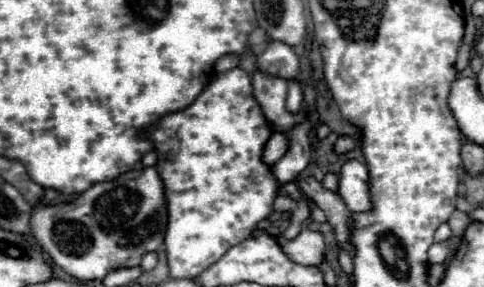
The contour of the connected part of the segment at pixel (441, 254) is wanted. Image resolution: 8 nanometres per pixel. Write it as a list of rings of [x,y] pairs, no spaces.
[[[449,237],[449,239],[443,241],[443,243],[433,243],[433,245],[429,247],[429,251],[427,251],[429,263],[431,263],[431,265],[435,265],[435,263],[445,263],[445,259],[447,259],[451,253],[455,253],[457,245],[459,245],[459,239],[457,239],[457,237]]]

